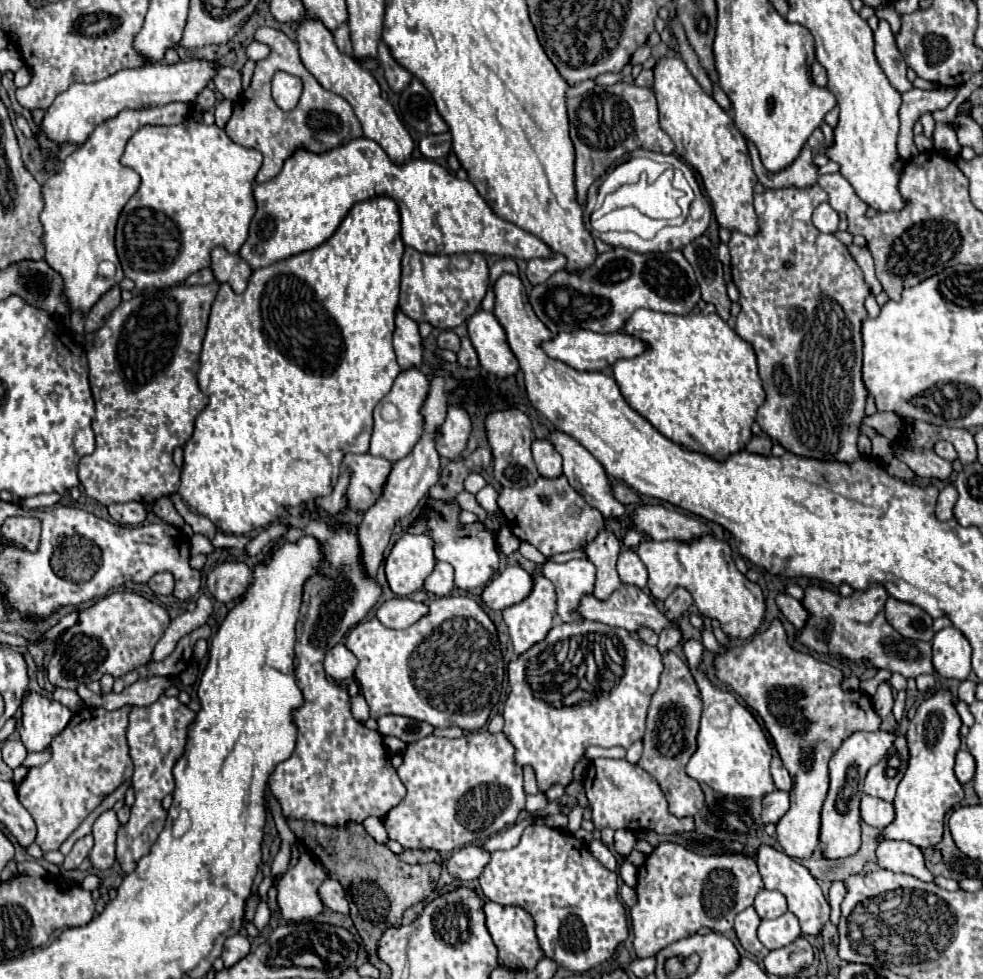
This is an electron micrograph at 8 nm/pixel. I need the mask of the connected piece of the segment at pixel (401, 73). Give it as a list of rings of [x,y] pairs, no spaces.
[[[380,42],[380,46],[378,46],[378,60],[380,60],[382,68],[384,68],[388,86],[390,86],[394,92],[402,92],[402,90],[410,84],[412,74],[410,74],[406,68],[402,68],[402,66],[392,58],[392,54],[390,54],[390,50],[388,50],[388,46],[386,46],[384,42]]]

